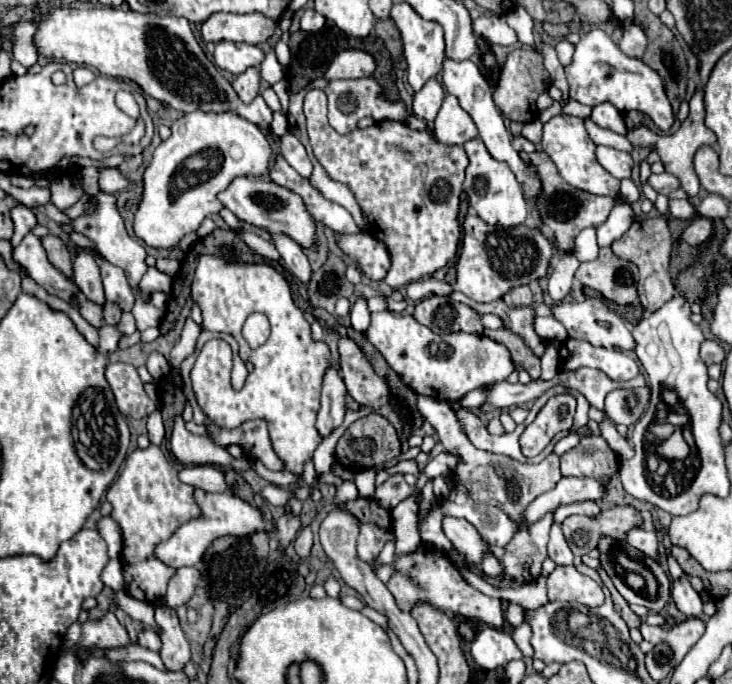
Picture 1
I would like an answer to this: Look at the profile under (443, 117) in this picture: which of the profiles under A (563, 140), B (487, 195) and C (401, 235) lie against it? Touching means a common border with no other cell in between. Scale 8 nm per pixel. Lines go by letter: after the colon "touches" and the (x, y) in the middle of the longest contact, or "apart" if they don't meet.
A: apart
B: touches (470, 139)
C: touches (441, 141)

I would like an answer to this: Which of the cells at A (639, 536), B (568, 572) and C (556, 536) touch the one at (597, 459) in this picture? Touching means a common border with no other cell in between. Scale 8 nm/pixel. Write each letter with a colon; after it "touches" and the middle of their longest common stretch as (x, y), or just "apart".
A: apart
B: apart
C: apart

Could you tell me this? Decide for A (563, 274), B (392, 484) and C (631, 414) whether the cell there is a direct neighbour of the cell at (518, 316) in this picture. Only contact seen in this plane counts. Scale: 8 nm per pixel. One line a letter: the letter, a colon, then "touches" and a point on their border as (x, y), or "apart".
A: apart
B: apart
C: apart

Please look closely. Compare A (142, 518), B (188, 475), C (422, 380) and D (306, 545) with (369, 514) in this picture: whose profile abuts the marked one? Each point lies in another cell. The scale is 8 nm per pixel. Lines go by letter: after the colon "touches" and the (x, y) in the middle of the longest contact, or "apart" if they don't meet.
A: apart
B: apart
C: apart
D: apart

